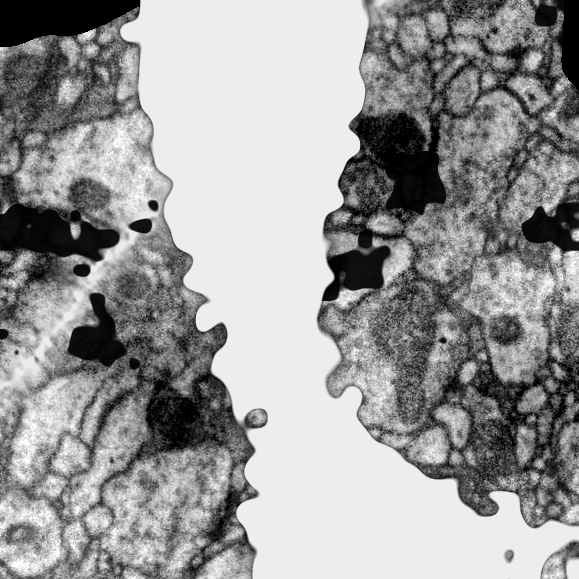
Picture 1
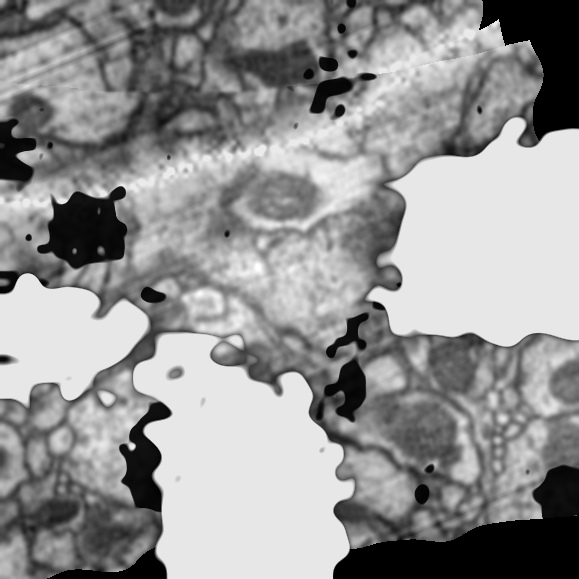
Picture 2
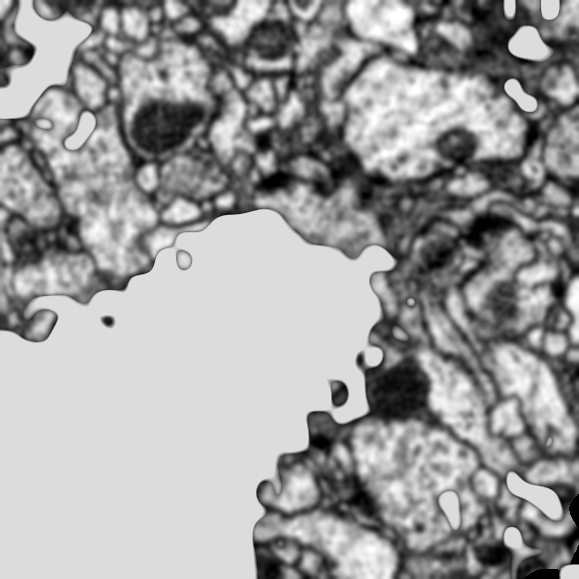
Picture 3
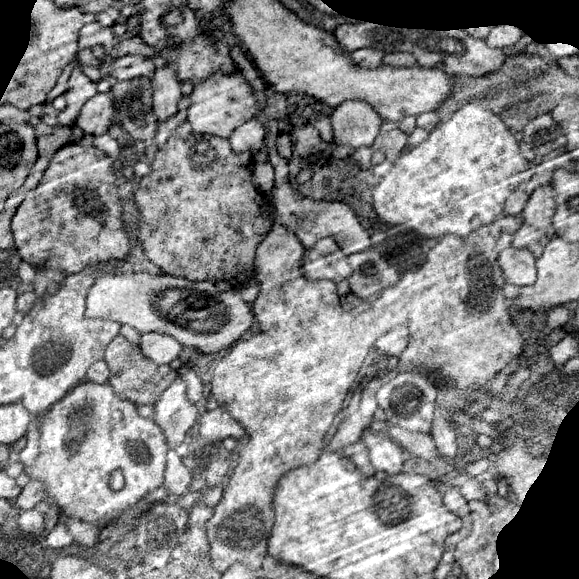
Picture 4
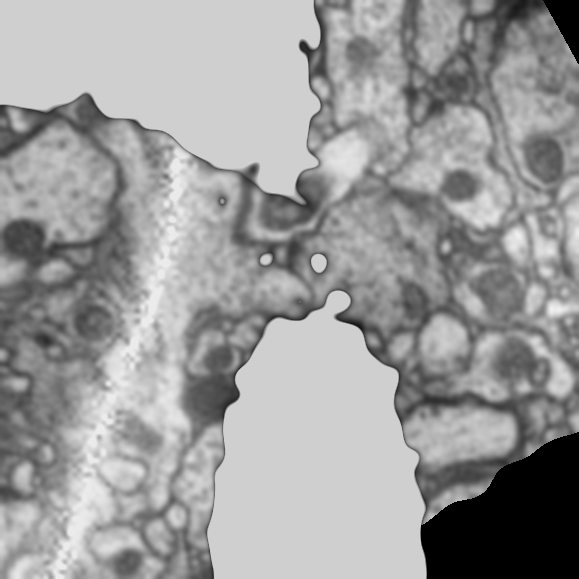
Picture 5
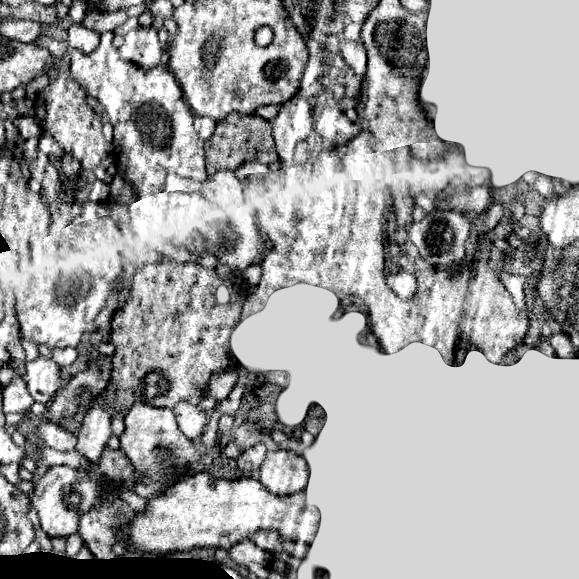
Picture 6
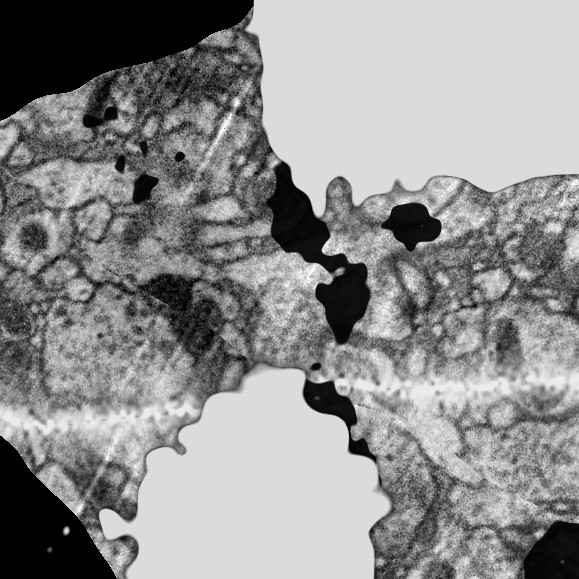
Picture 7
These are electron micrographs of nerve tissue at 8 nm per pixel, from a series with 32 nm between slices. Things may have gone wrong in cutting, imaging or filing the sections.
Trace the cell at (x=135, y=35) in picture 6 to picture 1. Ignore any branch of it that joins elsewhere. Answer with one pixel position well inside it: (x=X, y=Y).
(x=459, y=97)

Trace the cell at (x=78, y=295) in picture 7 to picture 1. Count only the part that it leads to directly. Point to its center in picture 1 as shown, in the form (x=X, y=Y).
(x=99, y=520)

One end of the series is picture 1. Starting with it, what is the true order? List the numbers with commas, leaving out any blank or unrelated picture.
1, 3, 2, 7, 5, 4, 6

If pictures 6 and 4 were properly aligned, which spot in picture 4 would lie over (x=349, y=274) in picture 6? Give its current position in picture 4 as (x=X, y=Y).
(x=338, y=331)

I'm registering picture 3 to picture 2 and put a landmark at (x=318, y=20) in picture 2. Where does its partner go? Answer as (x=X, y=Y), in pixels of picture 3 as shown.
(x=128, y=78)

